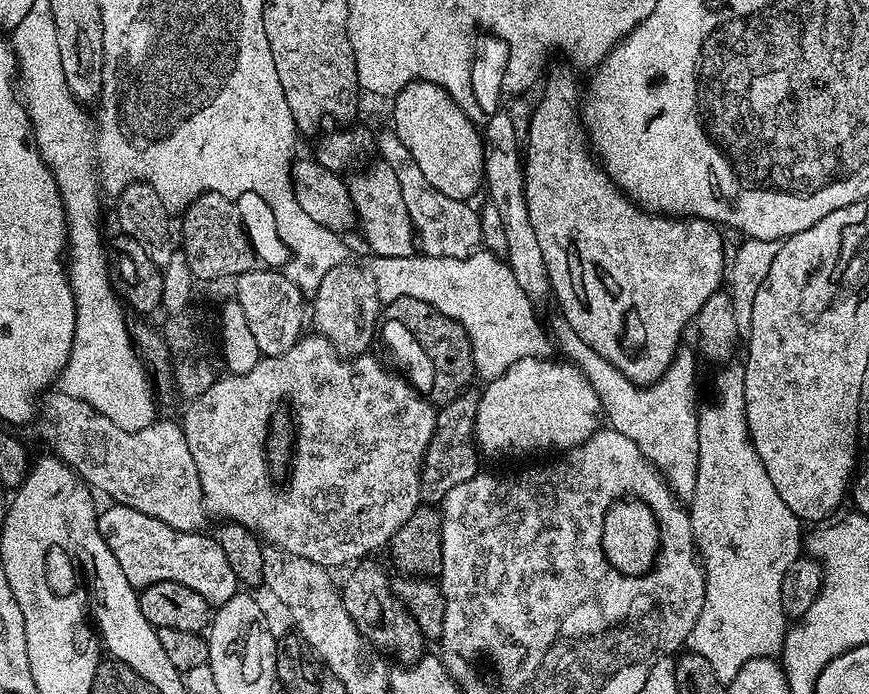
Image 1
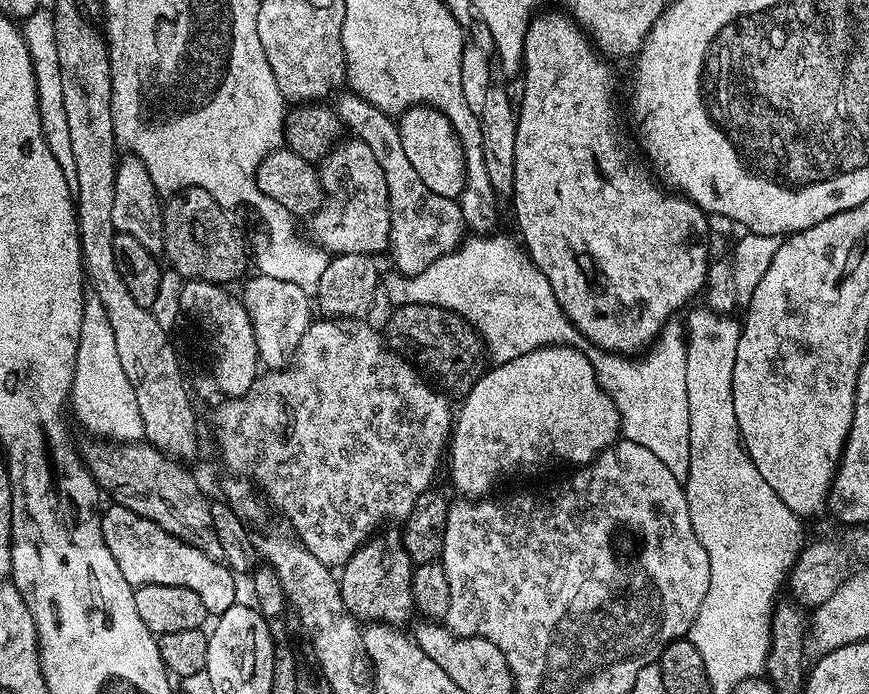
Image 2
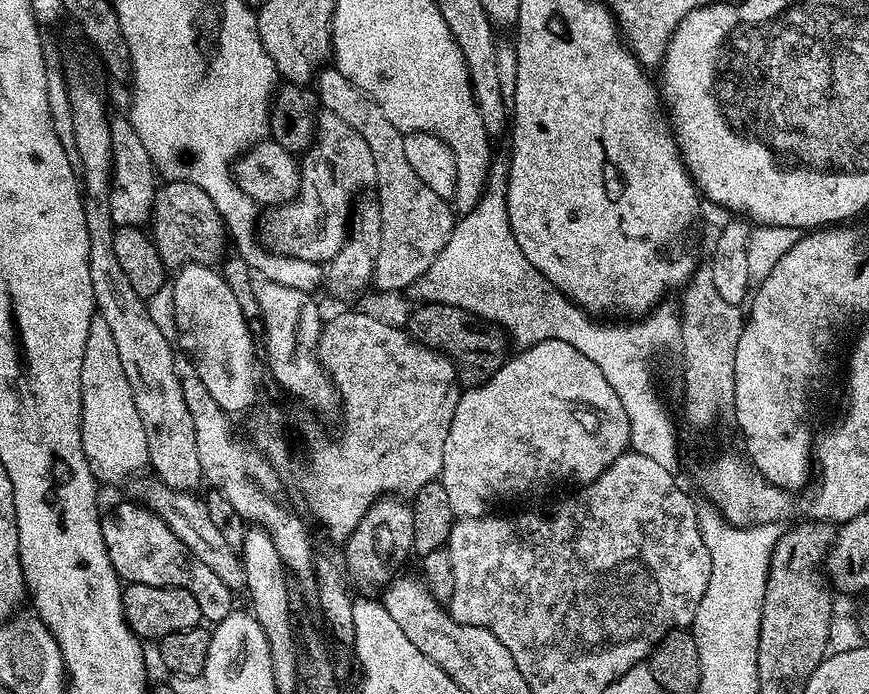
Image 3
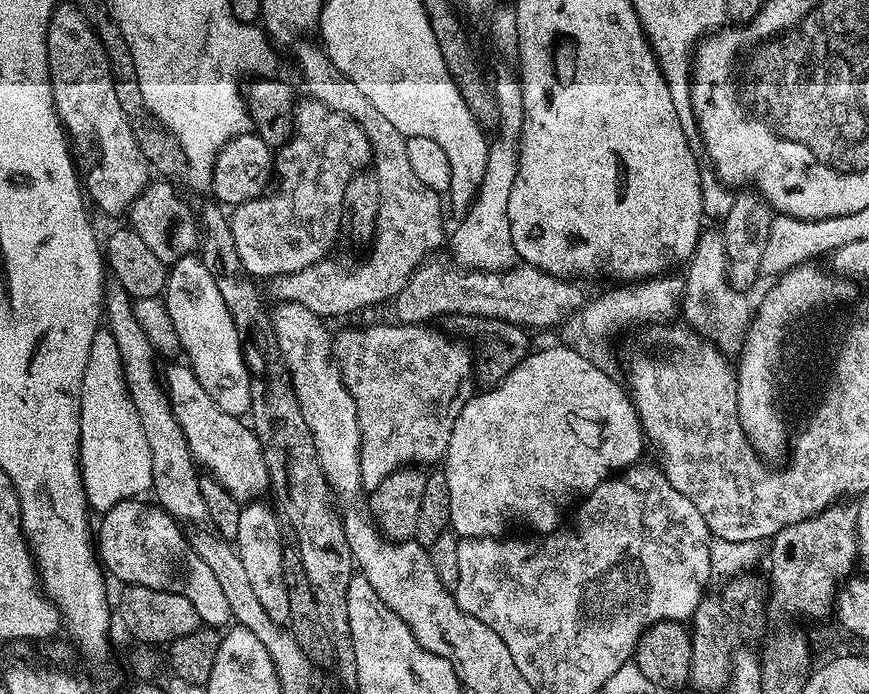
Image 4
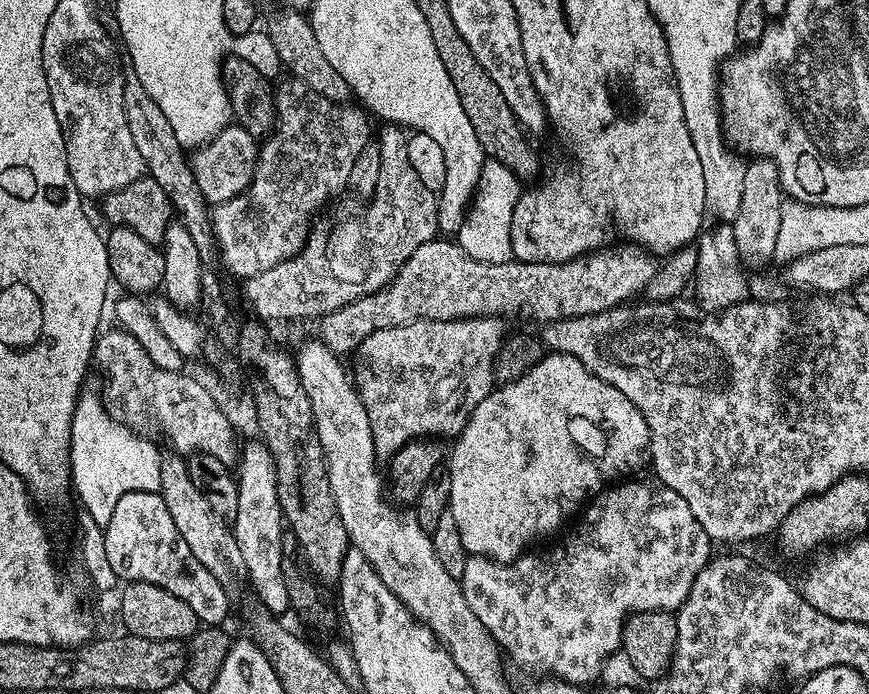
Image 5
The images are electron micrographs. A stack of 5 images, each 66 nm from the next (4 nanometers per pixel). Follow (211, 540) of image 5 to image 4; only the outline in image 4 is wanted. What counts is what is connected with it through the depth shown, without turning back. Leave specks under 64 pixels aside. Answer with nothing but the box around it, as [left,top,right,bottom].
[103,282,208,525]

